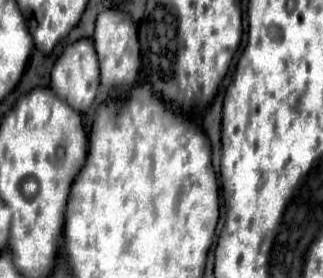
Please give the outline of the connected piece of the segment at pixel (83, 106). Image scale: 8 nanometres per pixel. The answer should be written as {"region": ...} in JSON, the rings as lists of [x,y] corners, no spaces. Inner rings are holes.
{"region":[[[80,38],[80,40],[76,40],[76,42],[72,42],[72,44],[68,44],[64,48],[64,52],[54,62],[50,86],[74,110],[86,114],[92,108],[92,104],[94,104],[94,100],[96,100],[98,92],[100,92],[100,66],[98,66],[96,50],[94,50],[90,38]]]}

